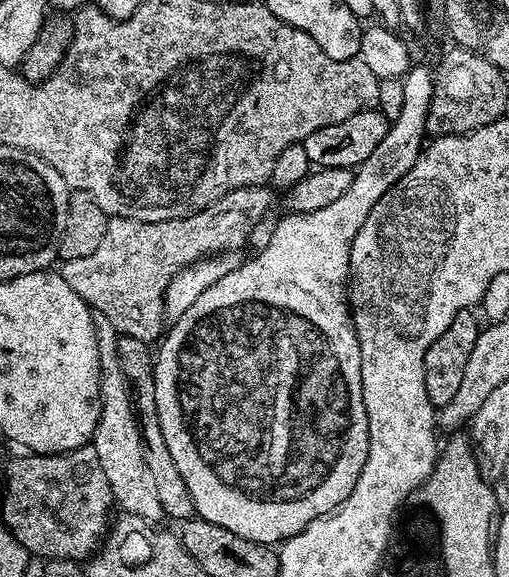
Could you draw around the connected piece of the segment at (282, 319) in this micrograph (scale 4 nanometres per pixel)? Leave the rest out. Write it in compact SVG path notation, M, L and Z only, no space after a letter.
M409 75L402 88L402 110L398 118L390 121L386 130L386 138L378 142L374 154L362 162L352 177L350 190L342 194L330 206L322 206L322 210L313 212L289 211L276 224L272 232L272 244L268 244L253 260L245 259L239 268L235 268L226 278L218 278L210 290L202 290L198 302L182 314L167 329L166 335L159 341L155 353L156 373L154 374L154 402L158 406L158 422L162 426L162 438L166 438L166 450L170 450L170 458L174 458L174 466L178 466L178 474L186 482L186 490L190 490L190 498L194 498L196 516L206 522L214 522L214 526L222 526L242 538L250 538L259 544L279 545L298 534L310 522L319 516L327 516L336 511L341 496L348 493L350 482L356 480L359 464L364 464L361 457L365 453L367 440L366 406L362 402L362 354L358 346L356 331L352 325L352 313L348 302L350 277L348 263L352 239L362 230L362 222L370 214L370 210L411 170L414 162L418 162L422 149L426 144L428 127L428 107L432 101L432 84L420 76Z

